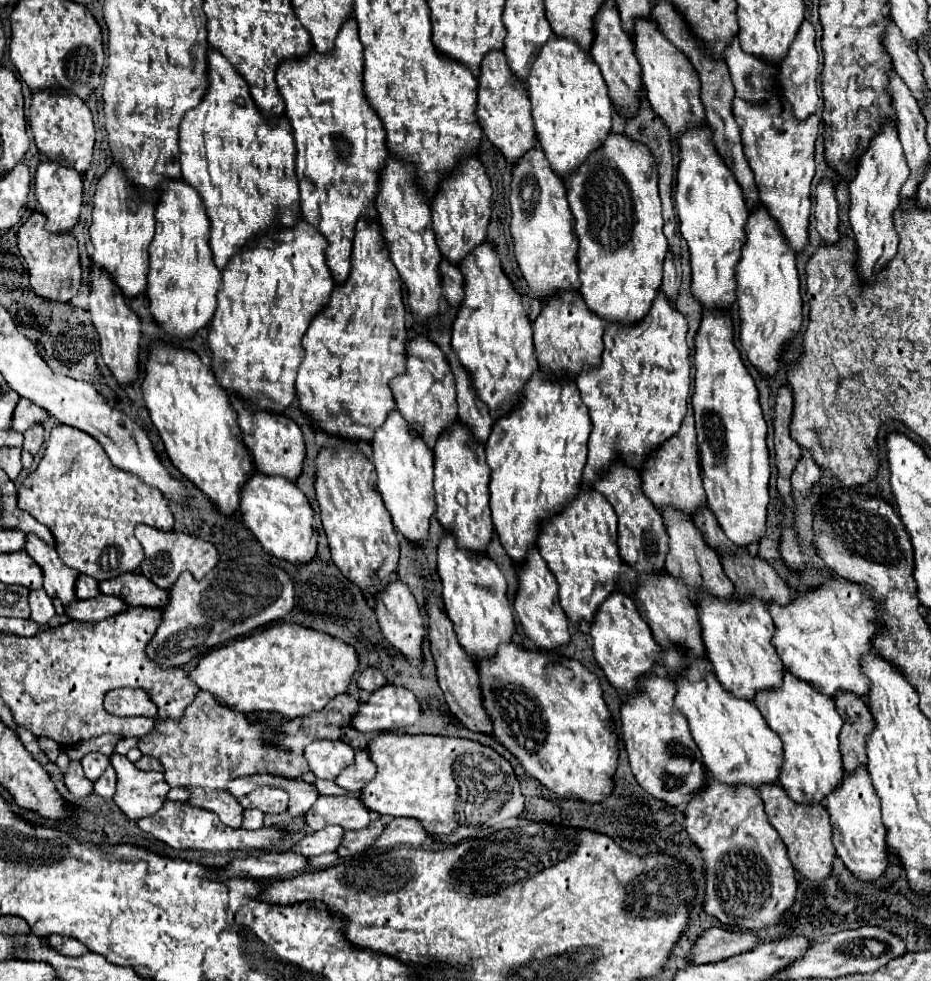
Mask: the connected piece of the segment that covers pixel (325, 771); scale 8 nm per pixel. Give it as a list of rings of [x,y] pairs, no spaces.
[[[314,741],[304,749],[304,757],[310,763],[310,771],[320,779],[334,779],[338,777],[346,767],[354,765],[354,749],[346,741]]]

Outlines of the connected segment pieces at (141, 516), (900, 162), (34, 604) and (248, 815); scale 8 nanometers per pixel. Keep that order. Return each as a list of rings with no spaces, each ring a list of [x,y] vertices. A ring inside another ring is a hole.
[[[56,425],[52,429],[40,465],[22,481],[22,487],[18,489],[18,507],[28,511],[48,529],[52,529],[52,535],[56,539],[56,551],[66,565],[94,577],[96,581],[136,571],[136,567],[144,561],[142,545],[138,545],[134,537],[136,525],[146,523],[162,531],[174,529],[174,515],[168,507],[168,501],[158,489],[144,485],[142,481],[138,481],[138,477],[130,477],[128,473],[116,469],[94,437],[68,425]]]
[[[886,119],[882,133],[876,133],[866,147],[866,153],[860,155],[856,165],[856,175],[850,179],[850,227],[858,243],[858,271],[868,283],[874,273],[878,273],[896,253],[898,235],[892,223],[892,211],[900,205],[900,187],[908,179],[910,169],[898,139],[896,125]]]
[[[44,589],[30,591],[30,609],[32,609],[30,619],[32,619],[38,627],[46,627],[48,621],[56,615],[54,603],[52,603],[52,599],[46,595]]]
[[[248,809],[248,811],[244,813],[242,827],[246,827],[246,829],[258,829],[258,827],[262,827],[262,823],[264,823],[264,813],[262,813],[262,811],[258,811],[258,809]]]

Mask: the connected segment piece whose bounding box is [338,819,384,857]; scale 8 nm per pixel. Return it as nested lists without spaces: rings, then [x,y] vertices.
[[[380,819],[370,821],[370,825],[366,829],[346,831],[346,837],[342,841],[342,849],[338,849],[340,857],[352,857],[352,855],[364,853],[382,835],[382,831],[384,831],[384,823]]]

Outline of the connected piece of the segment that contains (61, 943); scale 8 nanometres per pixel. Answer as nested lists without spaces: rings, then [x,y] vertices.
[[[54,935],[54,937],[48,937],[50,941],[50,947],[56,949],[58,953],[64,953],[64,955],[70,955],[70,957],[78,957],[78,955],[84,955],[88,949],[86,945],[82,945],[78,939],[74,937],[64,937],[64,935]]]

